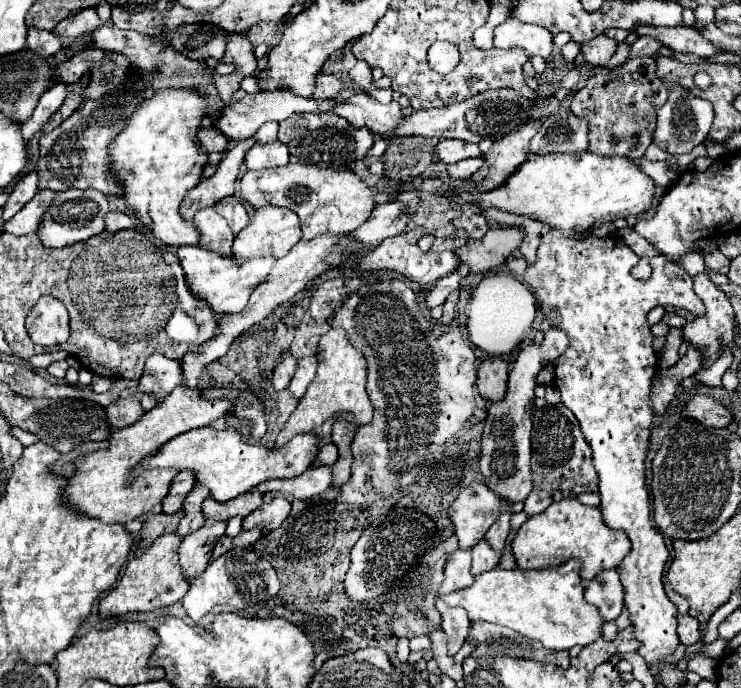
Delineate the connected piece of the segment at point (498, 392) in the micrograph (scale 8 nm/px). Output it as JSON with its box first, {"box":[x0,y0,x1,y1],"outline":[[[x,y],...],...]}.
{"box":[477,357,507,401],"outline":[[[499,357],[481,361],[477,375],[477,391],[489,401],[503,399],[507,391],[507,361]]]}

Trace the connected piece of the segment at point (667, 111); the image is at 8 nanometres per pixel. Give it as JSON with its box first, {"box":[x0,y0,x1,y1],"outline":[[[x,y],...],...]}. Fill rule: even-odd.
{"box":[653,81,713,155],"outline":[[[663,81],[663,85],[667,87],[669,97],[667,97],[665,105],[657,111],[657,129],[653,133],[653,141],[661,149],[667,149],[669,153],[675,153],[675,155],[689,153],[695,145],[699,145],[707,139],[707,133],[709,133],[711,121],[713,121],[713,107],[705,99],[691,95],[691,91],[681,87],[679,83]]]}

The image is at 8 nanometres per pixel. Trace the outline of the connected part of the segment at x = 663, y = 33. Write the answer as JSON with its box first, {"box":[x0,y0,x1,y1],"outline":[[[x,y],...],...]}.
{"box":[635,27,721,57],"outline":[[[635,27],[635,33],[657,37],[669,49],[679,53],[695,53],[701,57],[713,57],[721,51],[703,35],[699,35],[699,31],[693,27]]]}

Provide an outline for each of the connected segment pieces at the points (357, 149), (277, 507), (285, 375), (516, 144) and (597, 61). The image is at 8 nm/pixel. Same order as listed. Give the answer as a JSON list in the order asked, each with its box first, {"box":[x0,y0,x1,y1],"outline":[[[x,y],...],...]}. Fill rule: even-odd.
[{"box":[279,113,375,169],"outline":[[[311,113],[299,115],[297,119],[299,121],[291,117],[279,123],[279,139],[289,147],[289,153],[297,163],[311,163],[323,169],[351,169],[353,163],[365,159],[375,143],[375,137],[367,127],[353,127],[335,113]]]},{"box":[243,497,291,533],"outline":[[[283,497],[273,499],[271,503],[265,503],[263,507],[259,507],[257,511],[253,511],[251,515],[247,515],[243,519],[243,529],[251,529],[251,527],[259,527],[265,533],[277,529],[289,515],[291,511],[291,503]]]},{"box":[273,355,297,391],"outline":[[[293,355],[285,357],[285,359],[275,367],[275,371],[273,371],[273,387],[275,387],[277,391],[285,389],[285,387],[289,385],[291,377],[295,375],[295,369],[297,369],[297,359],[295,359]]]},{"box":[470,121,539,193],"outline":[[[533,121],[527,127],[521,127],[519,131],[495,141],[491,151],[485,155],[487,161],[481,167],[481,171],[470,178],[472,182],[480,182],[477,189],[481,193],[501,187],[509,179],[509,175],[519,169],[519,165],[525,161],[523,147],[531,141],[537,129],[539,129],[539,123]]]},{"box":[581,35,617,65],"outline":[[[599,35],[587,43],[581,43],[581,55],[591,65],[607,65],[617,51],[617,41],[607,35]]]}]

